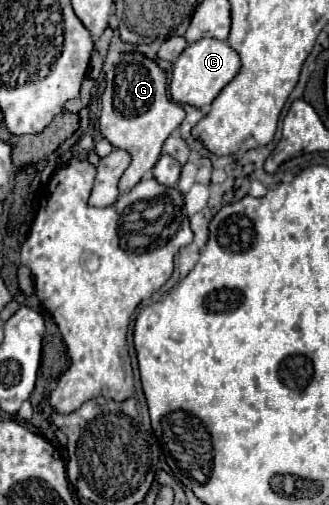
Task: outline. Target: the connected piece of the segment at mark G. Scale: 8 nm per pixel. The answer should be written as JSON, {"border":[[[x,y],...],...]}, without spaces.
{"border":[[[141,53],[121,55],[119,63],[107,71],[105,81],[107,87],[101,95],[103,107],[99,117],[99,131],[115,149],[123,149],[131,155],[131,165],[119,179],[119,191],[125,193],[153,169],[155,161],[161,157],[163,141],[181,125],[185,111],[179,103],[173,103],[167,97],[165,73],[157,67],[155,61]]]}

